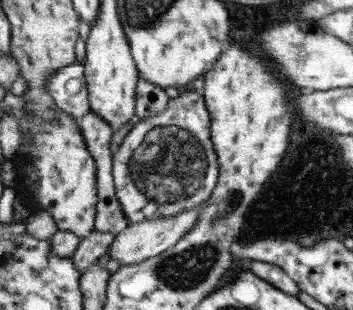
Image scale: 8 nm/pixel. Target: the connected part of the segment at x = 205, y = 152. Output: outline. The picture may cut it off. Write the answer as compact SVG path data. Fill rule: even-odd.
M195 90L172 98L162 115L136 122L113 154L117 196L132 224L178 215L211 197L221 168L211 131L206 97Z

